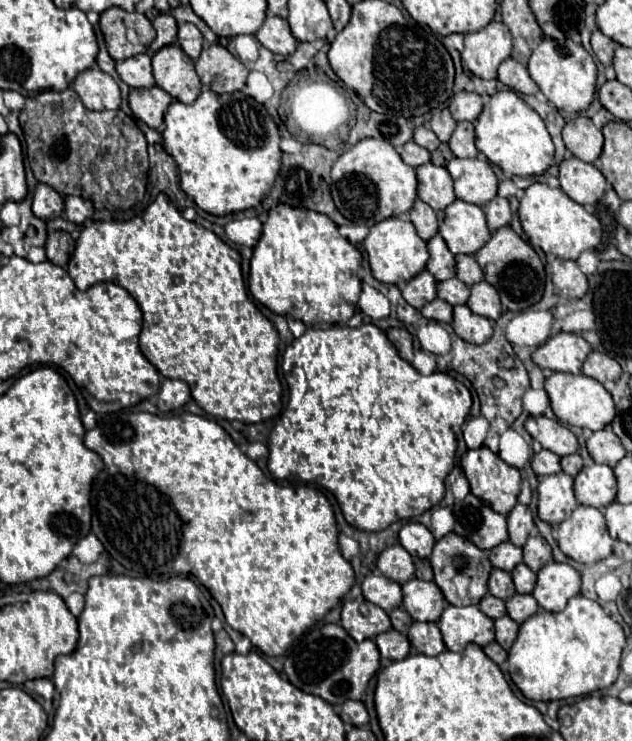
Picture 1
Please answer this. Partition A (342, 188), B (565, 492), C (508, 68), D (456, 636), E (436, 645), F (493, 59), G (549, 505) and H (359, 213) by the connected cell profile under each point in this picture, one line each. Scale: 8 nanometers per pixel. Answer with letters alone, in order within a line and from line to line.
A H
B G
C
D
E
F

